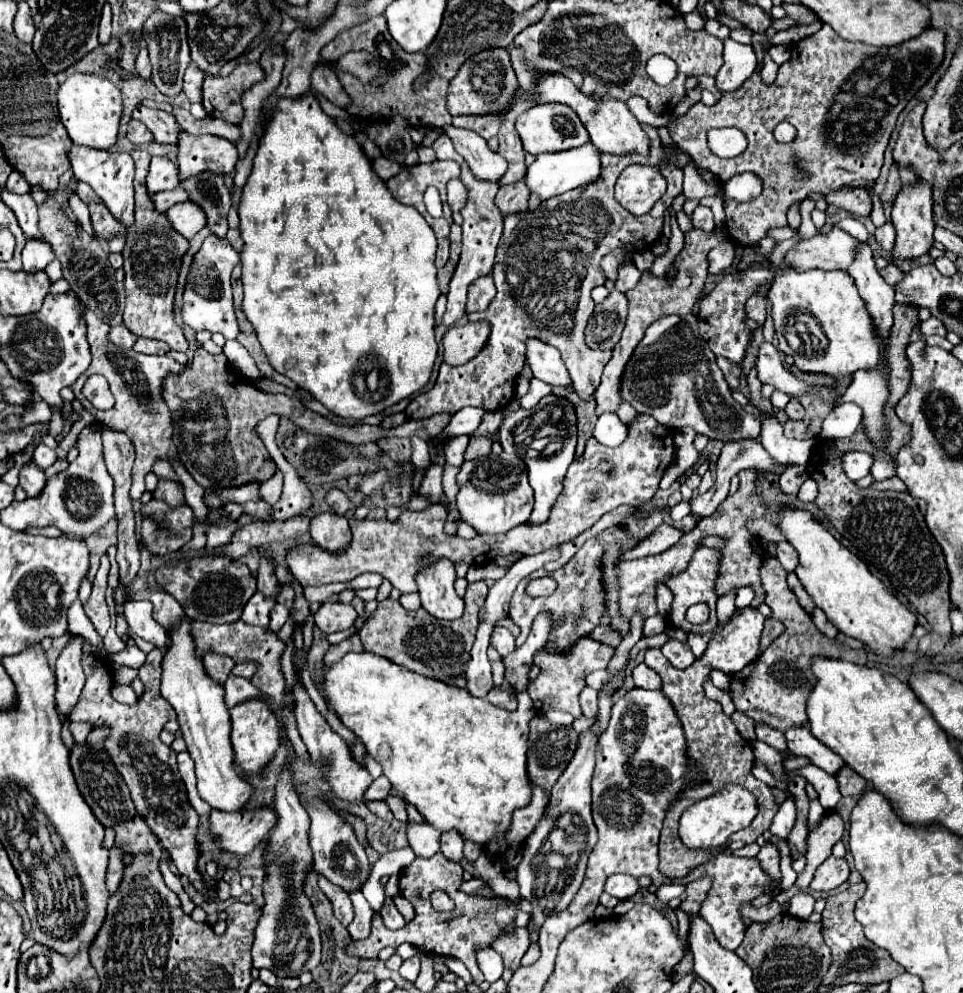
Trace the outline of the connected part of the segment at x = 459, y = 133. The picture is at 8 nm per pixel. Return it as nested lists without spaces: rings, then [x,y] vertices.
[[[452,125],[444,127],[444,133],[454,141],[456,151],[466,159],[476,179],[490,183],[498,183],[498,179],[502,179],[508,163],[506,159],[502,159],[502,155],[490,151],[480,135],[476,135],[474,131],[456,129]]]

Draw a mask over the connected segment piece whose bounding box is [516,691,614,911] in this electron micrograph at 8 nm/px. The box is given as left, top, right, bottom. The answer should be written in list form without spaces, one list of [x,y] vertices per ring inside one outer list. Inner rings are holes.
[[[602,691],[602,693],[598,693],[598,697],[600,697],[600,701],[598,701],[598,717],[596,717],[594,725],[592,725],[588,731],[584,731],[584,733],[580,735],[580,745],[578,745],[576,753],[574,753],[572,761],[568,763],[568,767],[566,767],[566,769],[564,769],[564,773],[560,775],[558,783],[554,785],[554,789],[552,789],[552,803],[548,805],[548,809],[546,809],[544,817],[540,819],[540,823],[536,825],[536,829],[532,831],[532,835],[526,839],[524,859],[522,859],[522,863],[518,865],[518,869],[516,869],[516,871],[518,871],[516,881],[518,881],[518,885],[520,885],[520,895],[522,895],[522,899],[528,899],[528,901],[532,901],[532,903],[534,903],[534,899],[536,899],[536,895],[534,895],[536,869],[534,869],[534,865],[532,865],[534,857],[538,855],[538,851],[540,851],[542,843],[546,841],[546,837],[550,835],[550,831],[554,829],[554,825],[556,825],[556,821],[558,821],[558,817],[560,817],[562,813],[574,813],[574,815],[578,815],[578,817],[582,819],[582,825],[586,827],[586,835],[588,835],[588,845],[586,845],[584,853],[580,855],[580,859],[578,859],[578,863],[576,863],[576,869],[574,869],[574,873],[572,873],[572,877],[570,877],[570,883],[564,887],[562,897],[560,897],[560,901],[556,903],[554,911],[562,911],[562,909],[566,909],[566,907],[568,907],[568,903],[574,899],[574,895],[576,895],[576,891],[580,889],[582,879],[584,879],[586,859],[588,859],[590,851],[594,849],[594,845],[596,845],[596,841],[598,841],[596,827],[594,827],[594,821],[592,821],[592,815],[590,815],[590,803],[592,803],[592,801],[590,801],[590,779],[592,779],[592,771],[594,771],[594,751],[596,751],[596,741],[598,741],[598,735],[600,735],[600,733],[608,727],[610,709],[612,709],[612,695],[614,695],[612,691]]]

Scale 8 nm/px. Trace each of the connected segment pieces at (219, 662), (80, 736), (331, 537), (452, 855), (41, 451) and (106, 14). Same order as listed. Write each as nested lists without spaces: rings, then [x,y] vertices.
[[[204,655],[204,667],[208,671],[208,675],[220,683],[226,681],[226,677],[230,675],[232,667],[234,667],[234,659],[228,659],[224,655]]]
[[[70,723],[70,733],[72,733],[72,737],[74,737],[76,743],[84,743],[84,739],[86,739],[88,733],[90,733],[88,727],[90,727],[90,725],[86,725],[86,723]]]
[[[330,511],[312,515],[310,519],[310,537],[312,541],[328,551],[342,551],[346,543],[350,543],[350,527],[348,519],[334,515]]]
[[[454,831],[442,833],[442,849],[440,851],[444,853],[446,859],[450,859],[454,863],[460,863],[464,859],[462,845],[464,845],[464,839],[458,833],[454,833]]]
[[[42,443],[34,451],[34,463],[38,463],[38,467],[42,467],[42,469],[50,467],[56,459],[58,459],[56,451],[50,449],[50,447],[46,447],[46,445],[42,445]]]
[[[106,3],[104,11],[102,11],[102,19],[99,22],[98,40],[100,45],[106,45],[110,41],[110,33],[112,33],[112,13],[110,13],[110,3]]]

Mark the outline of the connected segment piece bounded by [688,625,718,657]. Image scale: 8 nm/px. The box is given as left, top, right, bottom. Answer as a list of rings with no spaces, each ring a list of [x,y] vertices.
[[[716,625],[714,631],[710,631],[710,633],[706,633],[706,635],[688,635],[688,645],[690,645],[690,649],[694,651],[696,657],[702,655],[702,651],[706,649],[706,645],[710,643],[710,639],[712,639],[716,633],[718,633],[718,625]]]

